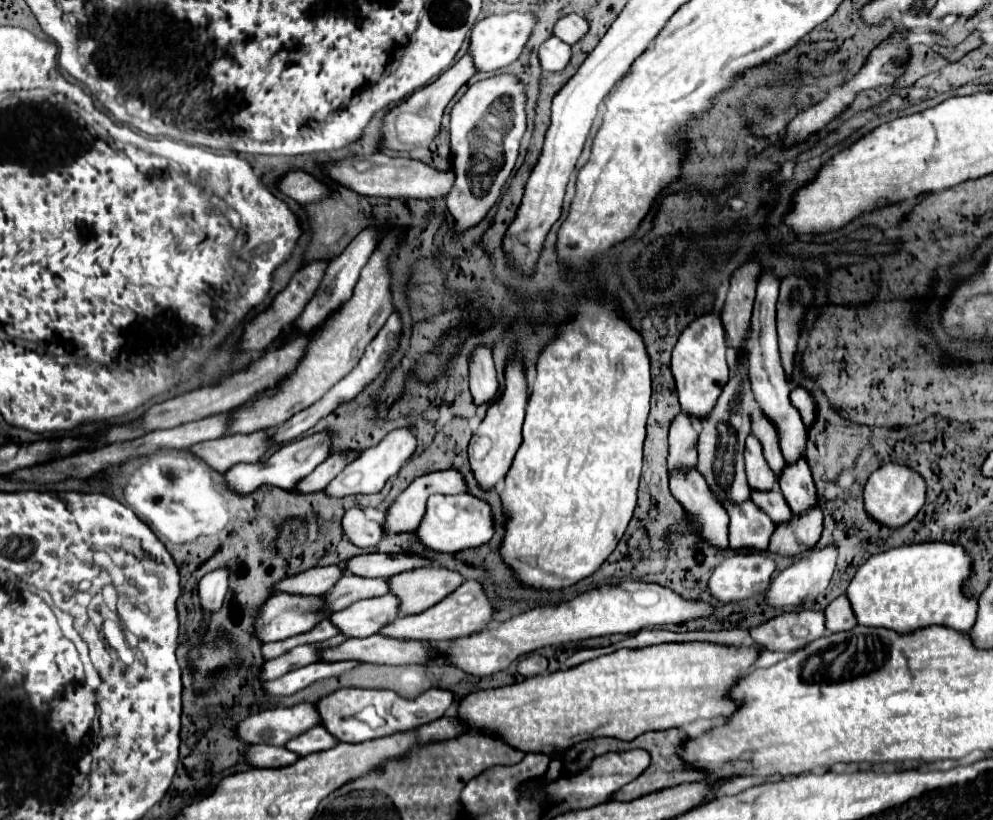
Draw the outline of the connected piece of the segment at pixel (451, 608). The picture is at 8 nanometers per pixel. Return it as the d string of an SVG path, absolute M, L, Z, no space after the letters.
M465 581L451 595L447 595L447 599L443 599L443 603L437 603L435 607L431 607L419 615L395 619L395 623L391 623L391 627L383 627L383 635L443 643L443 641L469 637L469 635L475 635L477 631L487 629L487 625L493 621L495 613L497 613L497 609L491 603L491 599L487 597L483 585L479 581Z

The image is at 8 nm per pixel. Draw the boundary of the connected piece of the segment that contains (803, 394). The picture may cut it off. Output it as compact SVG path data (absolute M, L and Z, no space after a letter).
M803 385L795 387L791 391L791 405L801 413L801 419L803 419L803 425L805 429L809 431L817 419L817 405L815 405L815 399L811 395L809 389L805 389Z

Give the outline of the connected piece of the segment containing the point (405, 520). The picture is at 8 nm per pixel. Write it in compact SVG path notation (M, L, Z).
M457 469L427 473L415 479L389 507L387 519L385 519L385 531L387 533L413 531L421 523L427 509L427 499L431 495L435 493L459 495L465 491L467 491L465 475Z

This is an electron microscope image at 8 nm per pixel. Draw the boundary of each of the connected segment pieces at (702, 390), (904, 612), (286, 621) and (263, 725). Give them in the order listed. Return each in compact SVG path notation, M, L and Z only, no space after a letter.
M703 313L695 321L687 325L687 329L681 333L675 349L673 349L673 377L677 383L679 403L681 409L687 411L695 423L699 417L707 415L711 407L715 405L715 399L719 397L721 385L729 379L729 367L727 367L727 341L725 341L725 329L721 323L721 315L717 313Z
M909 543L871 555L855 573L847 597L861 625L887 627L899 633L909 633L927 625L971 631L977 615L977 597L963 591L971 573L973 557L959 543Z
M279 593L273 595L261 609L257 621L255 621L255 631L263 643L267 641L281 641L305 631L311 631L311 627L319 625L323 619L329 619L331 611L327 611L325 597L319 595L291 595L291 593Z
M299 703L293 707L263 709L239 721L237 733L245 743L285 745L301 733L321 725L319 711L313 703Z

